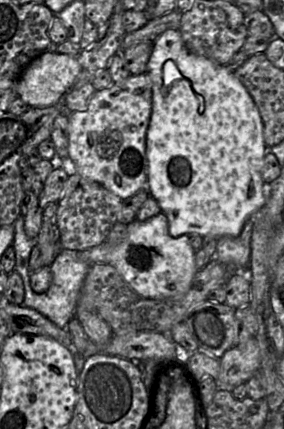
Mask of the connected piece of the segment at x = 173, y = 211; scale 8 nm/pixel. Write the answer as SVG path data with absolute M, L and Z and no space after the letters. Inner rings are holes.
M168 29L153 43L146 73L153 83L153 109L147 130L147 189L168 217L169 234L236 237L247 218L265 205L262 168L268 149L259 109L234 72L191 53L180 31Z

